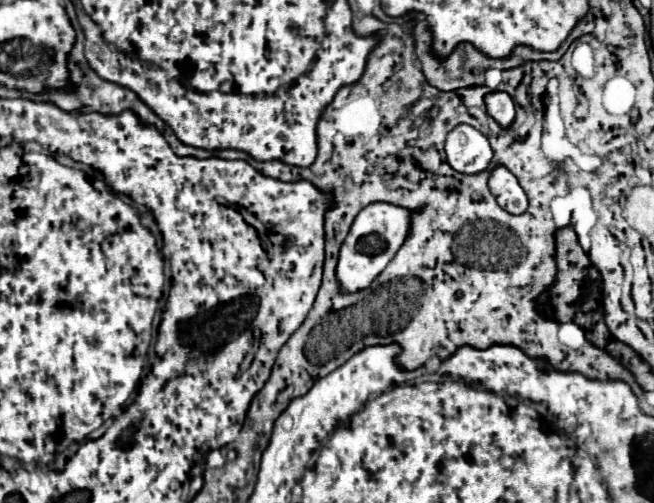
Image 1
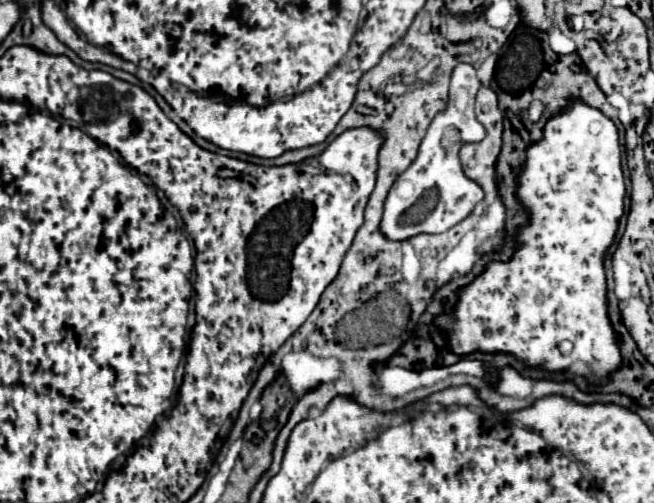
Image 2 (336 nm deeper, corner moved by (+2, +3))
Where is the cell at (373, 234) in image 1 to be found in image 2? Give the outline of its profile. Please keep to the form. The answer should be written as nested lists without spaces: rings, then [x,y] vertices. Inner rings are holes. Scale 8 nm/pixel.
[[[458,64],[454,68],[450,80],[448,108],[432,120],[422,140],[418,158],[404,174],[396,178],[396,182],[392,184],[386,196],[384,214],[380,222],[380,232],[384,234],[384,238],[392,242],[400,242],[422,232],[424,234],[446,232],[448,228],[468,218],[474,212],[474,206],[484,200],[484,190],[480,188],[480,184],[476,184],[462,172],[458,160],[460,144],[480,142],[486,136],[484,126],[474,118],[474,98],[480,86],[482,84],[476,76],[474,66]]]

